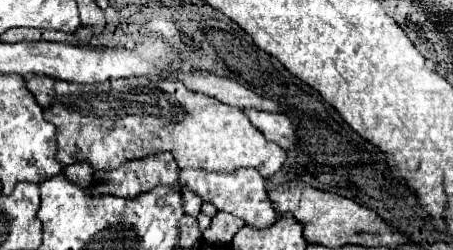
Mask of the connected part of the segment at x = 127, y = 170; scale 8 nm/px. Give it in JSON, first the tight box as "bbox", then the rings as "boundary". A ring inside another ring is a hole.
{"bbox":[90,151,180,197],"boundary":[[[168,151],[154,153],[146,159],[126,161],[118,169],[96,169],[90,191],[134,197],[132,193],[150,191],[156,185],[176,185],[178,171],[180,167]]]}

